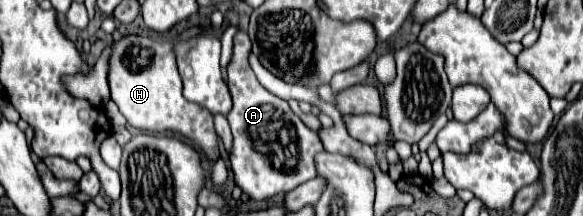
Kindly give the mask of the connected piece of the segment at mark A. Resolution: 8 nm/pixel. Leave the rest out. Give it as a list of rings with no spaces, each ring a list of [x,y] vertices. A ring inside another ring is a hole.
[[[241,30],[235,36],[233,60],[227,66],[227,84],[233,98],[233,110],[227,116],[233,132],[233,150],[229,162],[235,176],[235,184],[251,200],[269,200],[275,194],[295,190],[303,182],[315,178],[317,176],[315,156],[325,148],[321,144],[319,134],[307,128],[285,100],[277,98],[259,84],[257,76],[253,74],[247,62],[249,50],[251,50],[249,36],[247,32]],[[255,148],[269,148],[269,154],[261,154]],[[271,154],[283,154],[283,168],[275,164]]]

